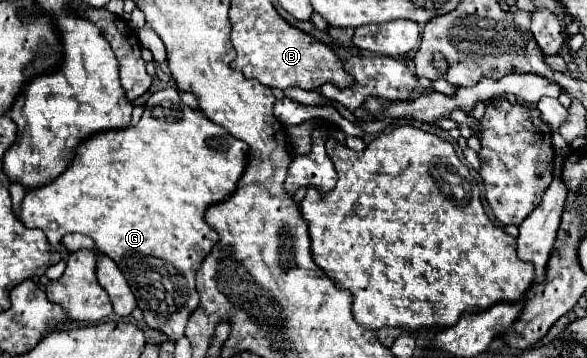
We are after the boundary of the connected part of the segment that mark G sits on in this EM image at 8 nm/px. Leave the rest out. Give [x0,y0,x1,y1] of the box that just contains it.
[19,88,249,340]

